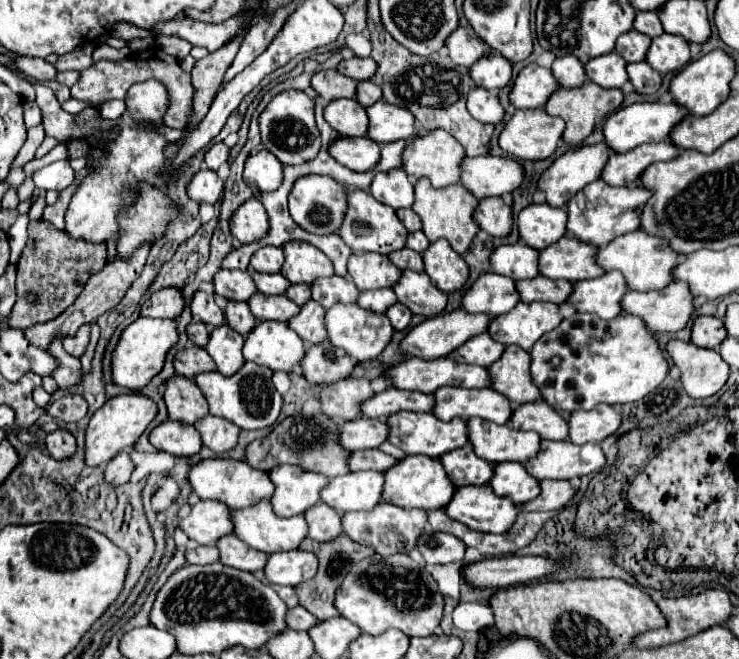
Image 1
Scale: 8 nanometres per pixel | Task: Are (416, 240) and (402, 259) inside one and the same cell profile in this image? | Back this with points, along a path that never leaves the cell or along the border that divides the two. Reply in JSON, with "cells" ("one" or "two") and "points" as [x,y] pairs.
{"cells":"two","points":[[406,247],[412,248],[413,250],[422,253]]}

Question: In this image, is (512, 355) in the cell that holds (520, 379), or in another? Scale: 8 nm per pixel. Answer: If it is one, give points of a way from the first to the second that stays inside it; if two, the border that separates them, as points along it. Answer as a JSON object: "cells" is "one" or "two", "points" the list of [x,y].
{"cells":"one","points":[[520,375]]}

